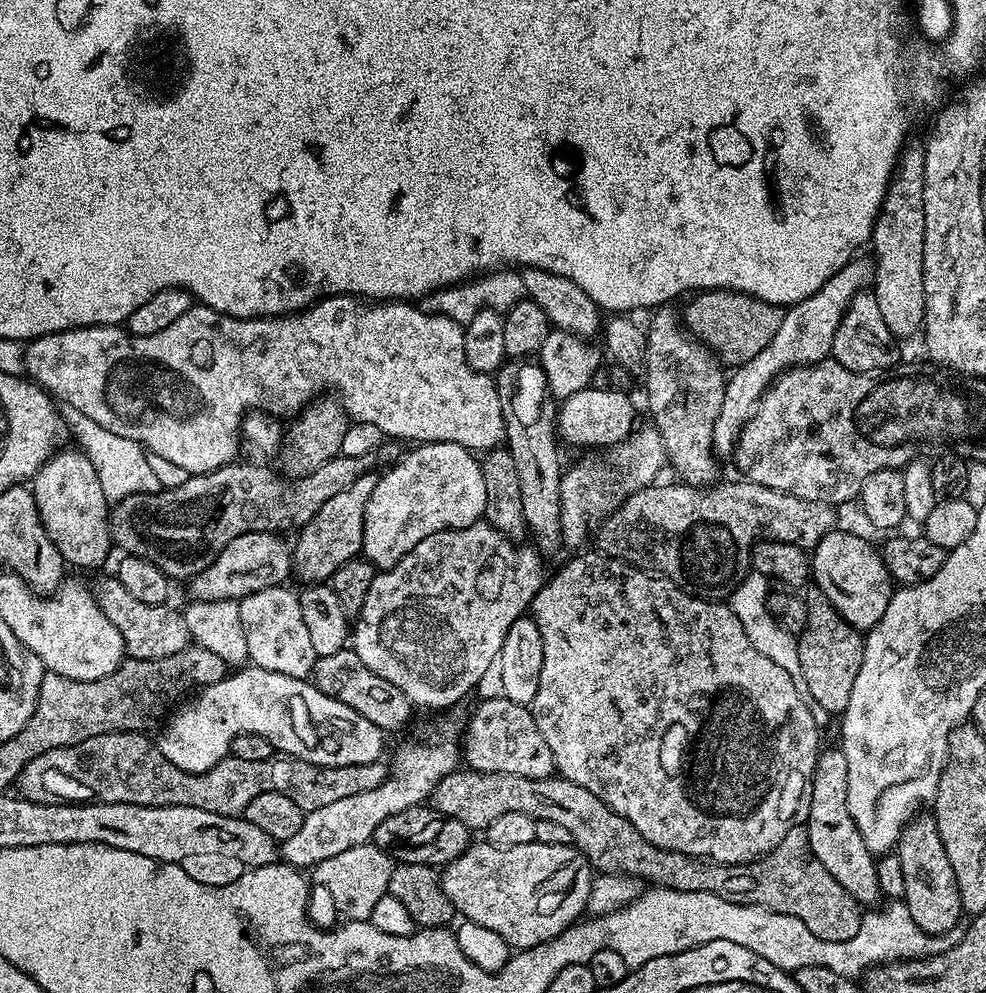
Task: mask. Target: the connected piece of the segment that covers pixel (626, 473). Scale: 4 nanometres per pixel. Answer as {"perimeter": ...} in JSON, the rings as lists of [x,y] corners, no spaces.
{"perimeter":[[[654,426],[637,427],[632,435],[620,443],[611,445],[597,460],[584,460],[572,469],[565,471],[560,478],[560,531],[565,545],[580,544],[588,536],[588,523],[607,518],[638,490],[651,488],[661,479],[660,471],[668,464],[668,452],[660,437],[660,432]]]}

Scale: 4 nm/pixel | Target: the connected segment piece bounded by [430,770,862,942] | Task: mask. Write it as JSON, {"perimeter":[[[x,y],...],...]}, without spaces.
{"perimeter":[[[457,770],[451,772],[438,786],[432,791],[430,797],[431,807],[442,813],[443,816],[458,818],[470,830],[487,830],[490,822],[494,818],[499,818],[501,814],[526,814],[535,820],[545,820],[546,822],[558,822],[570,830],[572,844],[580,849],[593,869],[597,873],[605,876],[632,876],[648,886],[658,888],[673,888],[679,892],[712,892],[715,896],[726,898],[735,904],[753,904],[759,908],[768,908],[771,912],[786,914],[790,918],[798,918],[810,934],[822,938],[826,942],[846,942],[854,938],[860,929],[860,918],[862,915],[861,905],[857,904],[856,899],[830,875],[830,870],[814,858],[814,850],[810,850],[810,838],[808,837],[807,827],[801,826],[790,830],[774,850],[770,850],[758,860],[753,860],[750,864],[714,864],[686,854],[677,852],[667,852],[642,838],[626,818],[622,818],[614,810],[602,802],[586,786],[578,786],[574,782],[565,780],[559,774],[553,774],[546,778],[522,778],[518,774],[498,774],[497,772],[473,772],[471,770]]]}

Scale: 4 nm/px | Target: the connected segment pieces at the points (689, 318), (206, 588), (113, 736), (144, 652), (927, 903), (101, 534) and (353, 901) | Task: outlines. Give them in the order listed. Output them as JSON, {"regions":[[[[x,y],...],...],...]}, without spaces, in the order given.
{"regions":[[[[714,288],[697,291],[692,298],[684,312],[682,308],[682,323],[688,335],[695,336],[718,357],[721,365],[732,370],[750,362],[750,358],[764,350],[770,344],[770,338],[778,334],[778,326],[782,326],[785,309],[779,304],[759,300],[757,296]]],[[[251,532],[242,534],[218,554],[218,558],[206,570],[193,576],[190,581],[192,600],[235,600],[254,594],[258,590],[278,588],[287,576],[293,575],[292,548],[280,541],[275,532]]],[[[111,732],[86,738],[73,748],[50,750],[34,758],[20,775],[18,788],[30,800],[43,801],[48,797],[56,802],[194,806],[198,810],[210,810],[210,814],[223,816],[240,816],[246,806],[258,798],[258,794],[277,792],[286,794],[286,798],[291,798],[307,814],[342,798],[351,798],[353,794],[374,790],[382,786],[389,775],[389,765],[384,762],[320,768],[283,754],[273,754],[262,762],[245,762],[243,758],[234,758],[229,754],[205,772],[183,772],[160,753],[151,735]]],[[[115,575],[100,576],[91,581],[92,596],[98,602],[102,614],[114,622],[118,634],[122,634],[124,651],[133,660],[170,658],[183,648],[189,647],[190,637],[186,630],[184,613],[178,607],[170,608],[167,603],[151,605],[134,598]]],[[[931,814],[913,816],[902,830],[894,855],[902,862],[902,878],[906,878],[902,902],[920,929],[928,936],[940,936],[955,924],[961,923],[958,882],[954,882],[954,870],[950,867],[950,858],[946,858],[946,846],[942,846],[936,817]]],[[[80,450],[57,451],[38,469],[30,481],[30,491],[38,506],[42,526],[58,546],[65,565],[76,568],[100,568],[108,560],[108,551],[113,551],[110,527],[110,503],[102,492],[98,473],[90,458]]],[[[374,842],[350,846],[350,850],[342,850],[342,854],[334,854],[334,858],[326,858],[326,862],[315,865],[310,876],[324,887],[332,904],[344,915],[345,921],[371,921],[374,906],[378,906],[378,898],[388,895],[390,874],[394,861],[388,853],[383,852]]]]}

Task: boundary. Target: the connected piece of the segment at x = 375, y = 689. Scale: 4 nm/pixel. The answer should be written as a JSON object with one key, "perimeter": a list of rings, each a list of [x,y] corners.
{"perimeter":[[[348,646],[338,650],[338,654],[319,657],[315,668],[312,669],[311,679],[316,688],[322,690],[322,694],[330,694],[330,698],[340,700],[346,706],[358,710],[362,718],[370,718],[374,726],[383,728],[388,734],[406,727],[414,711],[412,700],[406,698],[406,694],[402,694],[402,690],[398,690],[394,682],[386,682],[386,678],[378,678],[378,674],[367,668],[358,658],[358,654]]]}

